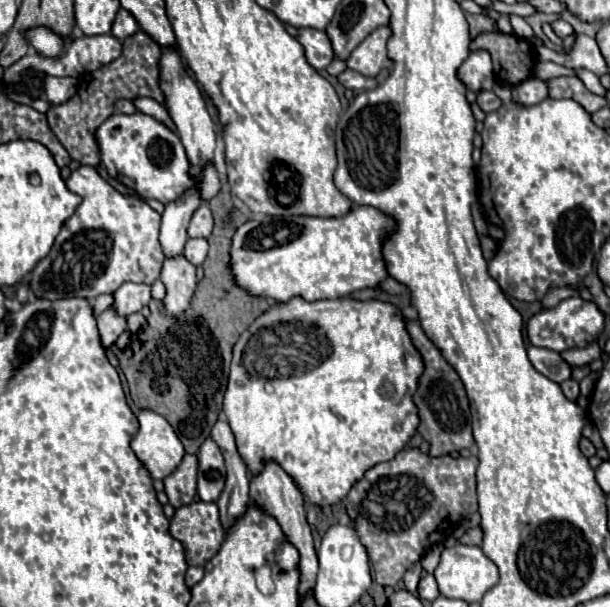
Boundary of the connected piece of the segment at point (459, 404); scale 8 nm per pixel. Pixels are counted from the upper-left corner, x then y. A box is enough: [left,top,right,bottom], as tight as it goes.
[404,317,474,455]

